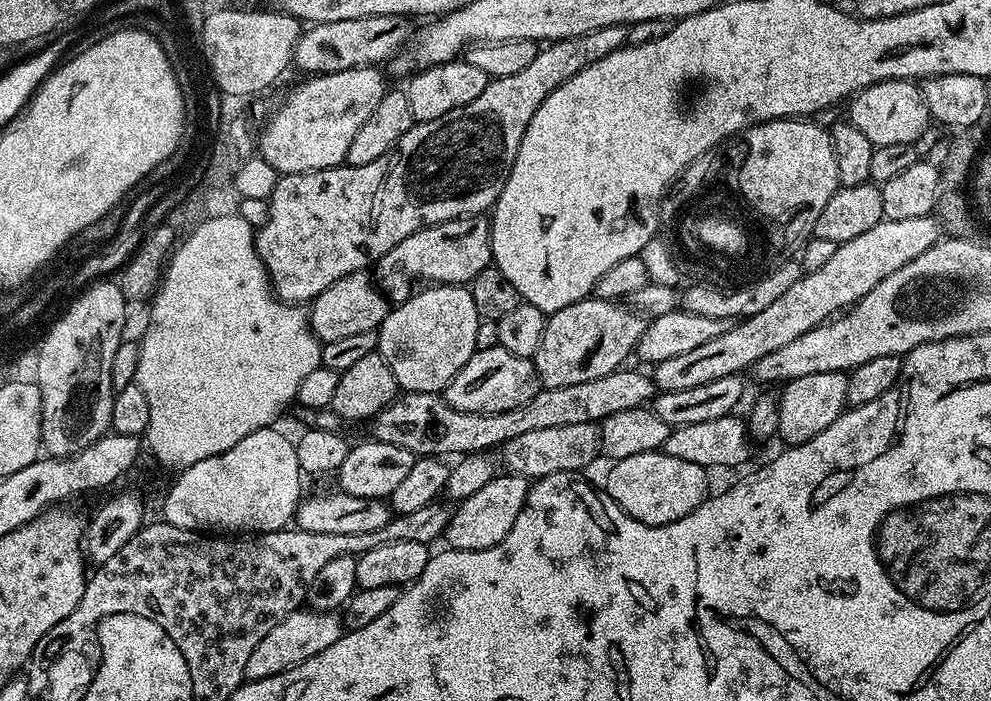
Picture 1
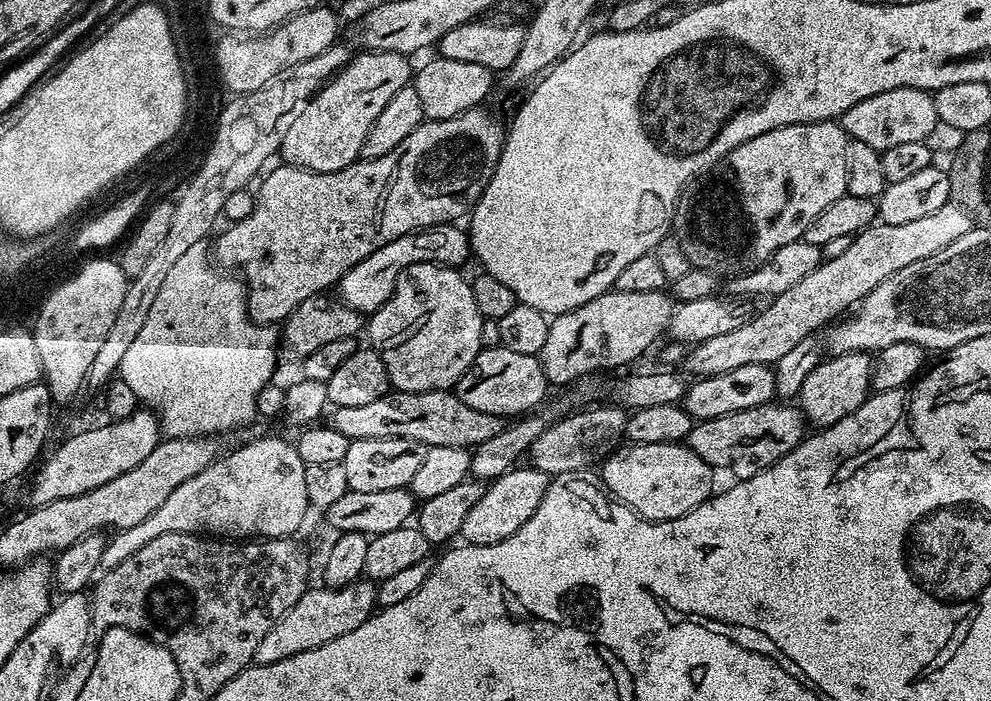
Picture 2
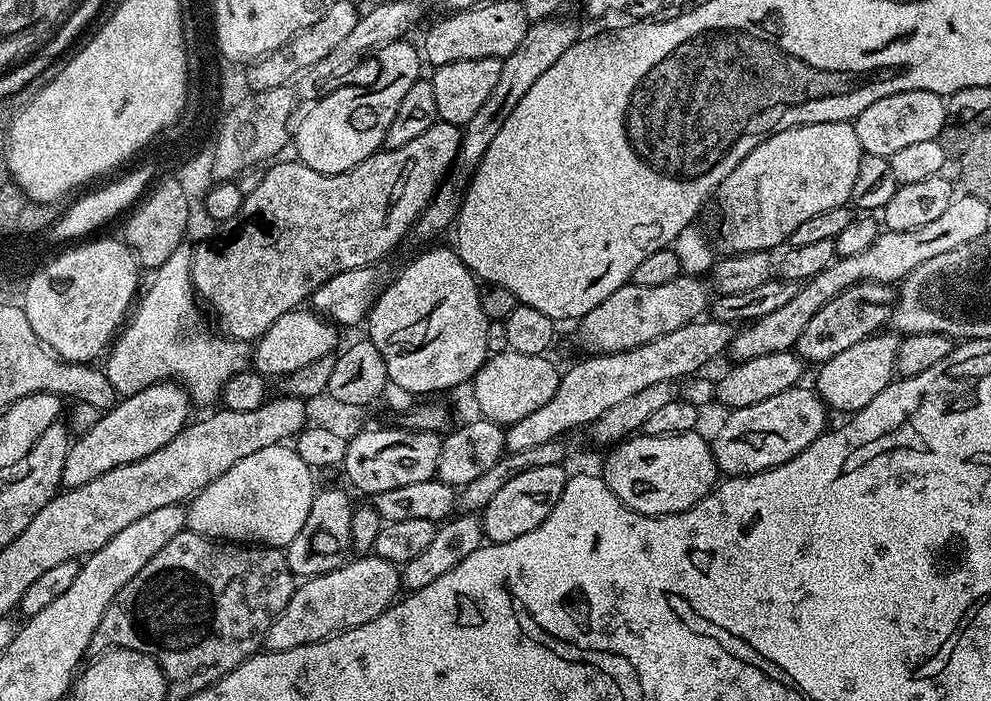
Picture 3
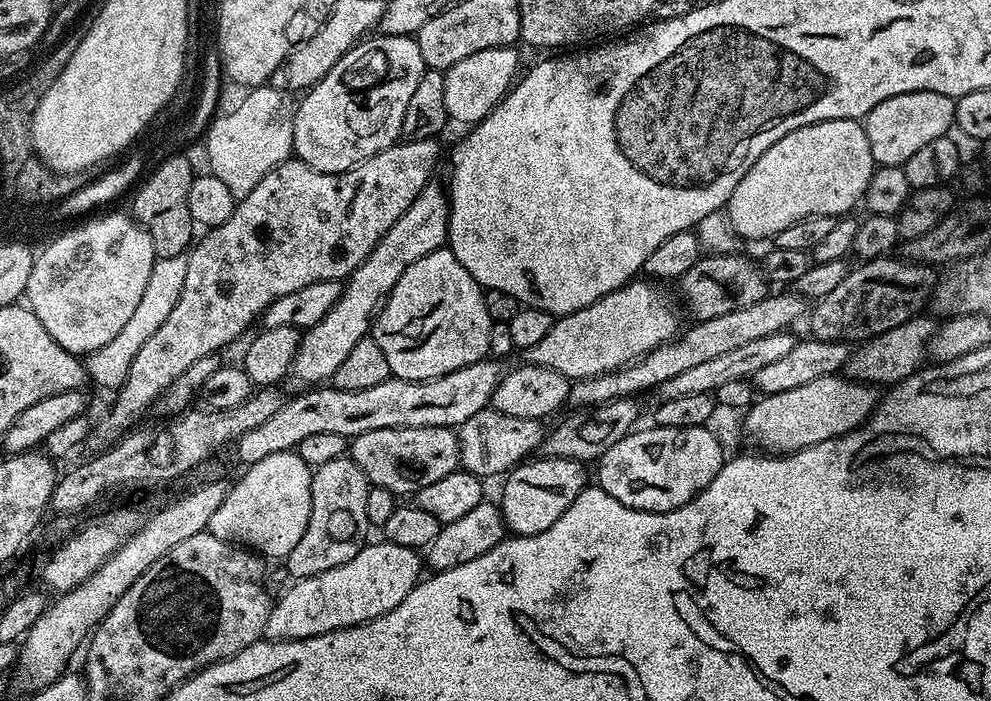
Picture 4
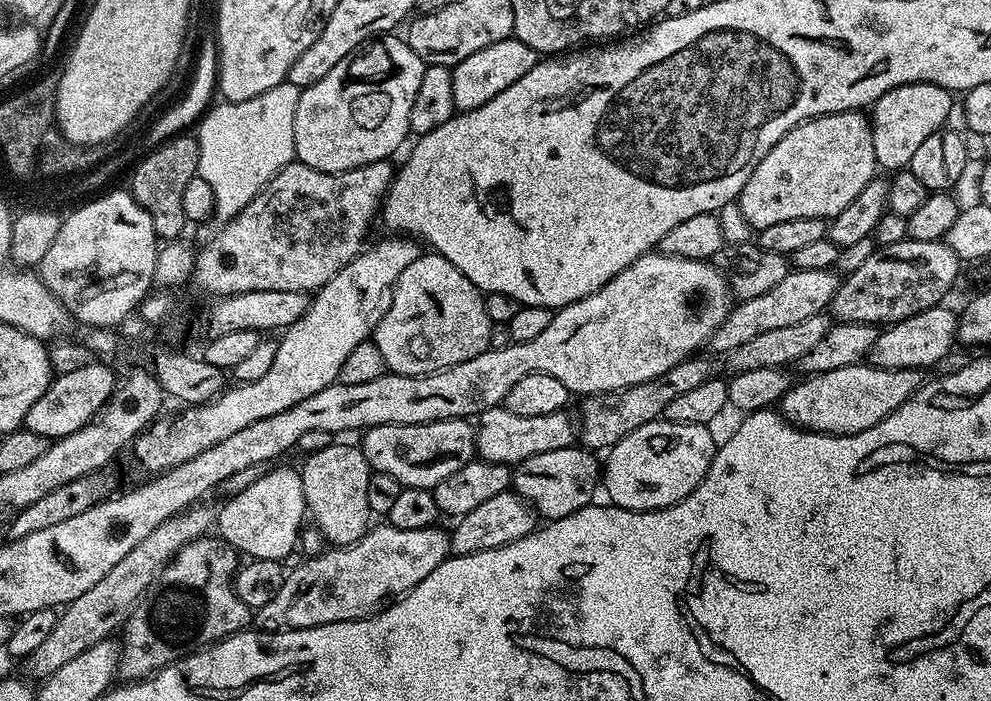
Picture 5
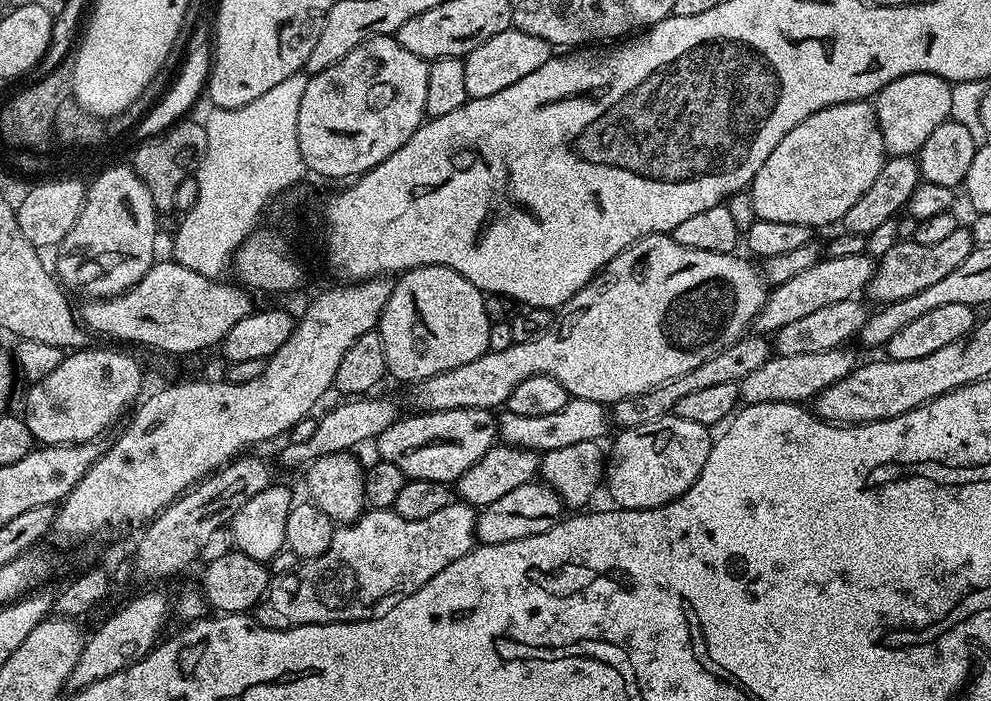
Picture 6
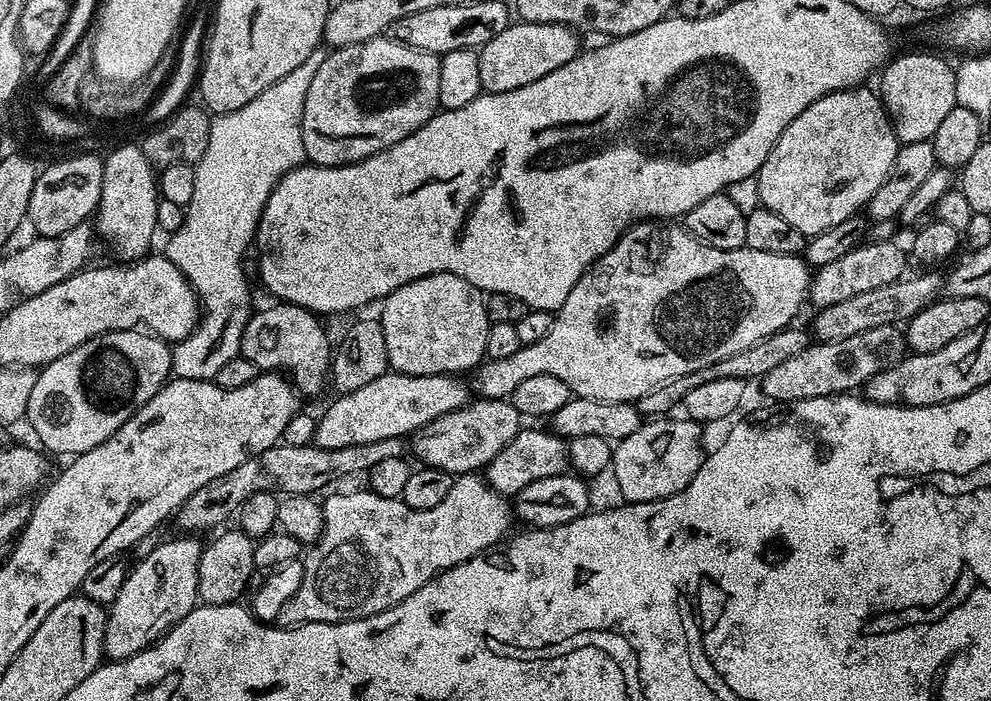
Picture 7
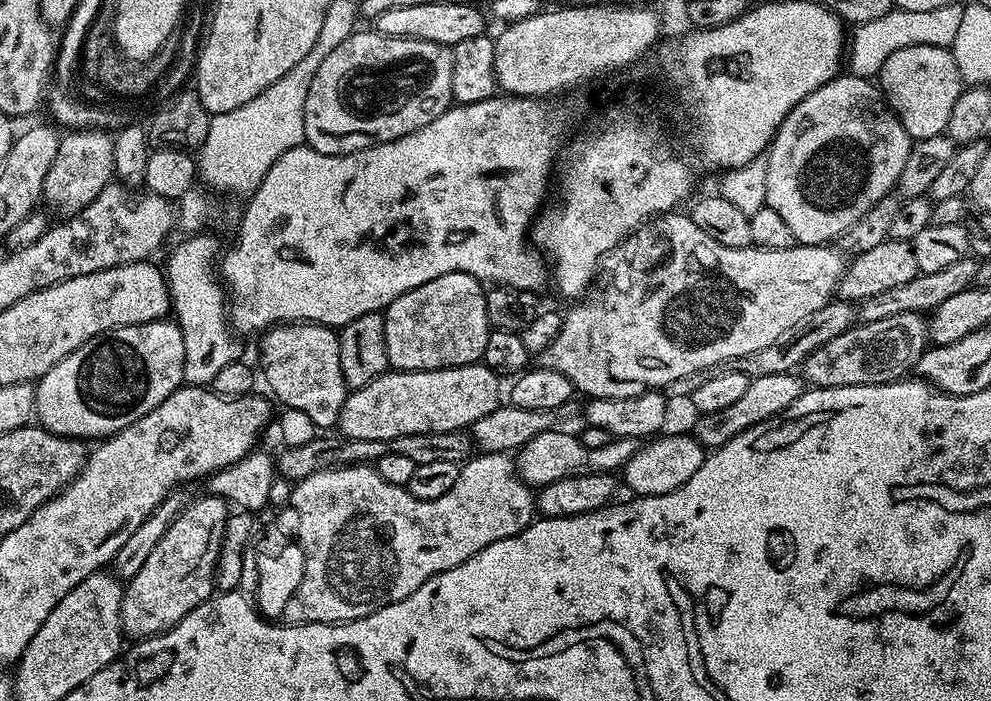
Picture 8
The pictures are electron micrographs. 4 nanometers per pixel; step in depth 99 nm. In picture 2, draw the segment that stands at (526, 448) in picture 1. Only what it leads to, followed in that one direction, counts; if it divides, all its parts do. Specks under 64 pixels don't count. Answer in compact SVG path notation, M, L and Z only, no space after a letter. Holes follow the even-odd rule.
M611 406L612 408L592 407L576 410L573 416L561 415L556 423L547 428L538 438L538 442L532 444L531 467L542 470L551 478L567 472L580 474L585 471L584 467L587 464L592 464L595 460L597 462L607 460L616 451L621 441L625 439L624 427L628 421L629 413L619 406Z

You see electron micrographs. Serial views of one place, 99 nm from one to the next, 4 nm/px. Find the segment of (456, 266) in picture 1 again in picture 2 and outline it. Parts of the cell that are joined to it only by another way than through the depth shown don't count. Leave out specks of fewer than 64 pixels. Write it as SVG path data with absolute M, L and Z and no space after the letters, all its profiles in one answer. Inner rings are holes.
M455 223L436 224L433 228L421 228L418 232L402 234L402 238L394 238L394 242L386 242L386 246L378 246L378 250L374 250L374 254L366 254L366 258L362 258L362 262L358 262L358 266L350 266L350 270L346 270L346 274L338 285L339 299L349 304L358 313L371 314L380 309L396 293L396 283L402 270L406 270L412 264L464 266L460 264L466 263L468 256L470 260L470 236L465 229L463 232L462 229L456 227L460 226Z

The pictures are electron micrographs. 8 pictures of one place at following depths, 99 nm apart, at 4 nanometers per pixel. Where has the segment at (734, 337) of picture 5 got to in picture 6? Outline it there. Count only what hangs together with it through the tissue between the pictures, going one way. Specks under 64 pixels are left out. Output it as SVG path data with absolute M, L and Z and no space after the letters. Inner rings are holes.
M867 254L850 258L821 258L814 266L810 266L810 270L790 278L790 282L775 285L769 291L762 310L756 315L755 331L760 334L774 334L782 330L782 326L790 326L790 322L803 318L813 310L823 310L834 302L859 297L867 289L877 267L877 261Z

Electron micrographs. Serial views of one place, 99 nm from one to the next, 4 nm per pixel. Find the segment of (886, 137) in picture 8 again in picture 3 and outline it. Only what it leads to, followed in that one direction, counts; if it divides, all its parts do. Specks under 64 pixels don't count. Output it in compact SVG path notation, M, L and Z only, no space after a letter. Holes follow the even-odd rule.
M848 122L803 124L767 136L720 183L720 216L724 219L720 224L721 238L737 253L779 249L806 218L814 218L814 214L822 214L822 210L843 208L851 201L861 155L858 134Z

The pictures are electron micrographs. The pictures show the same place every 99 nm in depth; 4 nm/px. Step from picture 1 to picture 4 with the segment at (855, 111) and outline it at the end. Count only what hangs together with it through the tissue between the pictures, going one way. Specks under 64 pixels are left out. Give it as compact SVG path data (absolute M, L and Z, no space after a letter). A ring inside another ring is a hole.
M907 92L878 102L862 120L873 161L880 166L902 166L910 158L910 154L914 154L914 150L945 135L953 127L955 114L953 97L933 92Z

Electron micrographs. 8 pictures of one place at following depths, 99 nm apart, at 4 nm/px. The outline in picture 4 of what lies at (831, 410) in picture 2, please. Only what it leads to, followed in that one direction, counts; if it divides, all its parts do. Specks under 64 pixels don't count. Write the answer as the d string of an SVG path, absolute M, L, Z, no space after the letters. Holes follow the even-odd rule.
M924 314L910 317L902 326L894 326L894 330L886 330L886 334L871 336L868 340L857 343L851 349L846 376L849 380L859 380L861 384L877 386L888 384L895 386L901 380L920 371L926 360L928 340L932 337L933 321L928 321Z

